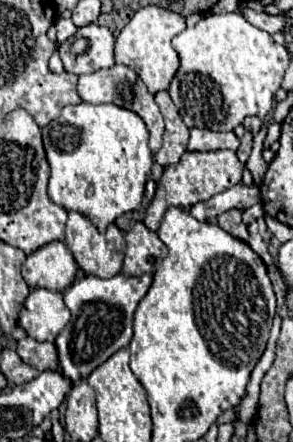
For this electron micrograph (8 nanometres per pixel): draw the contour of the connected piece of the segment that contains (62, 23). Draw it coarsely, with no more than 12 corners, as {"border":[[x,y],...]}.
{"border":[[58,17],[54,27],[58,43],[64,43],[76,33],[70,19]]}

